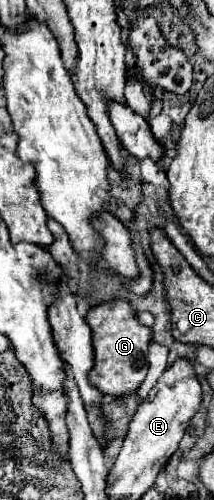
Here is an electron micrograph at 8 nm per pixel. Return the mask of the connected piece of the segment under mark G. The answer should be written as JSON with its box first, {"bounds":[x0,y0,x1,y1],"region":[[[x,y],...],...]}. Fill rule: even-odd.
{"bounds":[86,299,150,397],"region":[[[112,299],[106,303],[94,305],[86,313],[86,323],[92,329],[92,347],[96,355],[96,363],[92,367],[90,383],[98,387],[104,395],[124,397],[134,393],[146,377],[148,371],[148,345],[150,345],[150,329],[136,321],[134,311],[124,299]]]}

